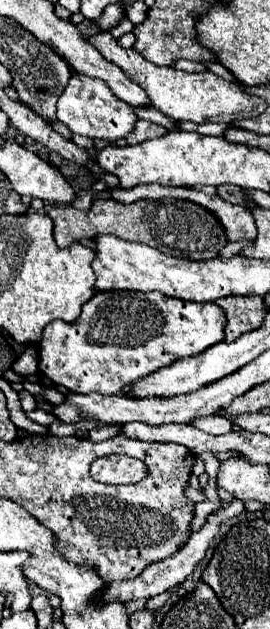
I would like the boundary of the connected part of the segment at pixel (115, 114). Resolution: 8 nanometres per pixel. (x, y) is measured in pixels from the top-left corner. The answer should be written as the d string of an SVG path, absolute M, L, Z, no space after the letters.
M73 74L69 80L67 90L61 94L57 102L57 119L65 124L73 134L81 134L87 138L101 138L101 140L123 140L127 138L135 122L139 120L129 104L119 100L105 82L99 78L91 78L85 74Z

